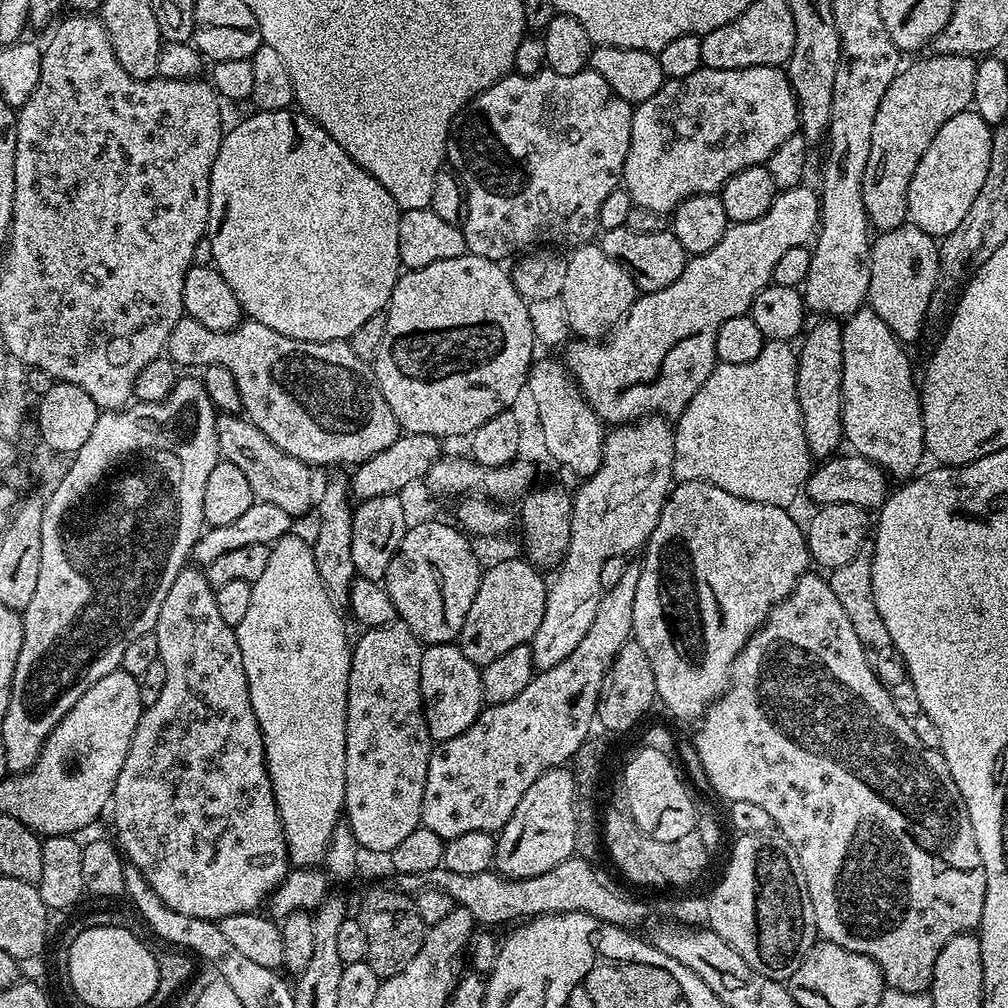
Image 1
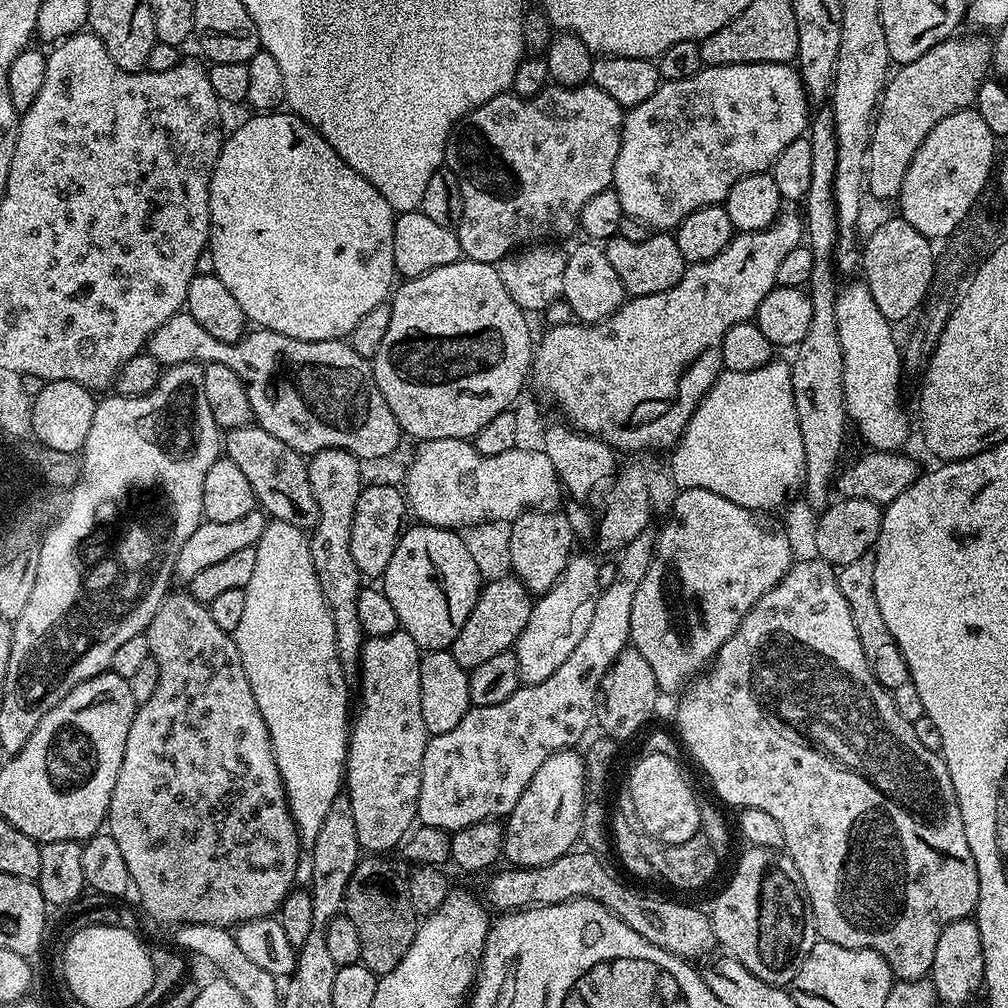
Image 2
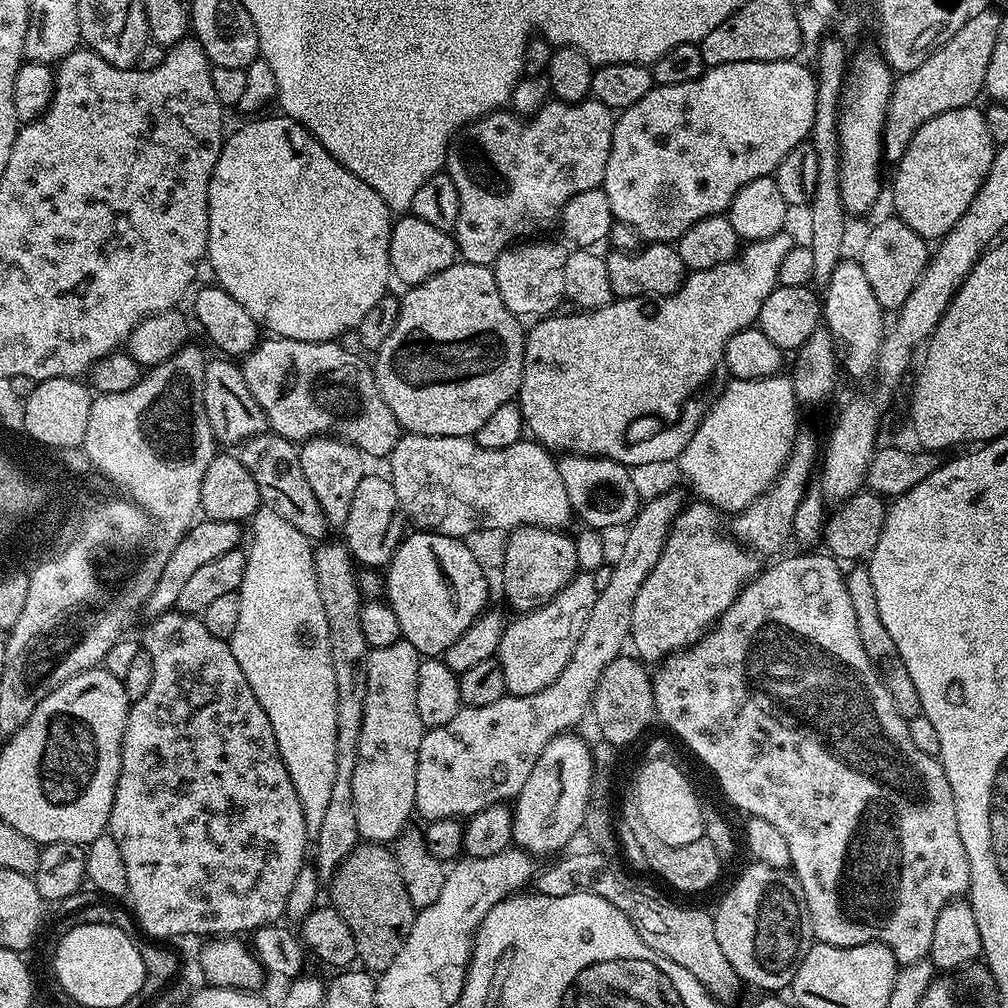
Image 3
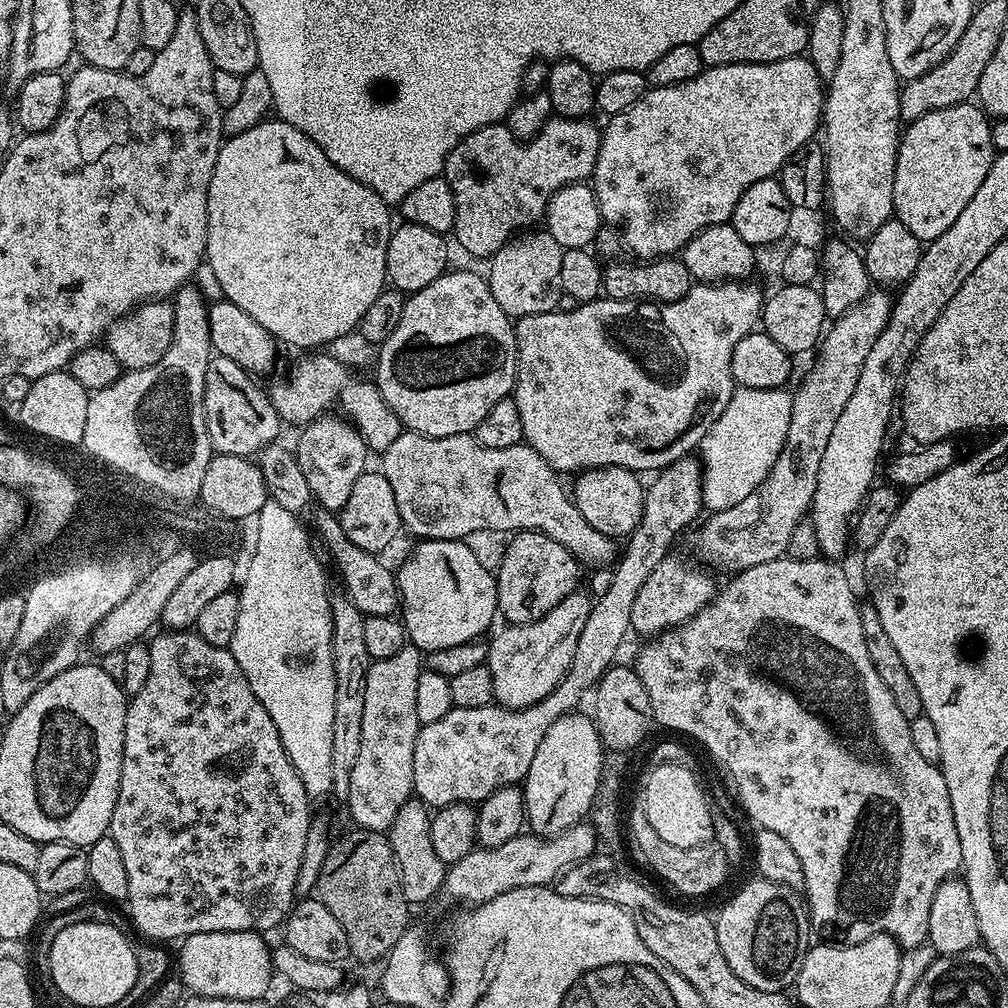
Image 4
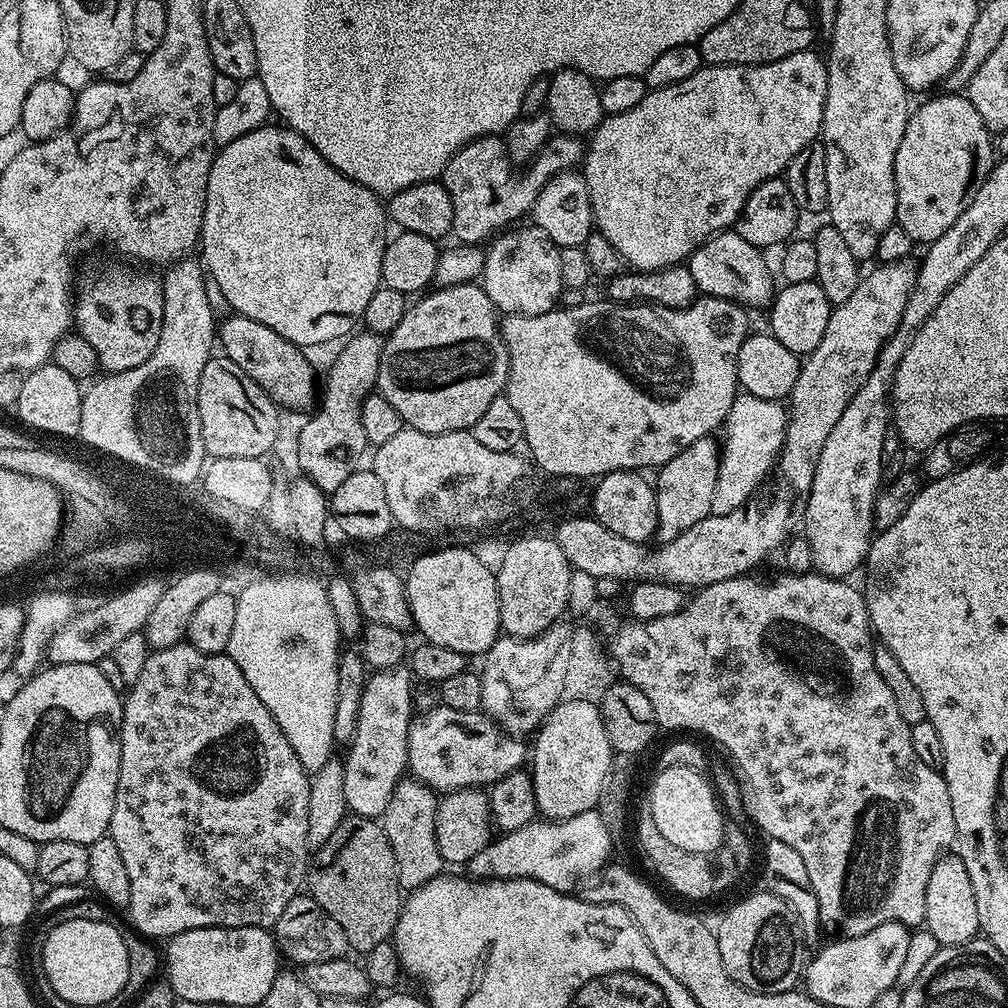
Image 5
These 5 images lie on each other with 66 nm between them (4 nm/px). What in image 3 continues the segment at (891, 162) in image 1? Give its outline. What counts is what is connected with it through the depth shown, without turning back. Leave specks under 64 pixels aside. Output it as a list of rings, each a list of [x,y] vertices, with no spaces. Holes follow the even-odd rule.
[[[976,12],[967,17],[958,34],[951,36],[941,48],[934,50],[922,66],[913,72],[906,72],[895,77],[888,103],[888,112],[884,116],[885,161],[898,162],[910,146],[910,138],[930,118],[946,114],[946,110],[958,110],[977,103],[976,99],[984,92],[986,70],[992,61],[994,46],[998,42],[1001,13]]]

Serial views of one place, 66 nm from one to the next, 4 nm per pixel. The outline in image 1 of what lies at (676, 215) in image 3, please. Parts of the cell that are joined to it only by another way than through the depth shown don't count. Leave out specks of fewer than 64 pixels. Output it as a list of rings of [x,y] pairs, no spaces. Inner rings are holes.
[[[750,66],[749,68],[735,68],[734,70],[714,70],[701,67],[694,74],[686,74],[681,80],[665,79],[664,84],[654,94],[654,98],[646,98],[646,102],[635,105],[632,110],[632,125],[630,126],[630,150],[626,154],[622,186],[628,191],[633,205],[646,210],[654,210],[661,214],[671,214],[676,207],[686,198],[697,196],[703,192],[719,193],[721,187],[731,176],[738,174],[744,168],[758,168],[767,165],[770,154],[786,142],[800,127],[800,107],[796,104],[796,95],[792,93],[792,87],[787,75],[779,67]]]

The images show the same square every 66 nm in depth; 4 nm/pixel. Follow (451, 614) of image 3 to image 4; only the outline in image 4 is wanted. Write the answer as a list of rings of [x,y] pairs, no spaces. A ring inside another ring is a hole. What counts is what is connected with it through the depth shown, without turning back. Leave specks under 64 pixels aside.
[[[421,539],[417,544],[420,545],[401,562],[400,568],[395,569],[396,587],[400,589],[399,611],[407,639],[424,654],[479,641],[483,637],[480,635],[491,626],[492,619],[498,616],[493,569],[488,569],[468,545],[471,543],[464,540]]]

